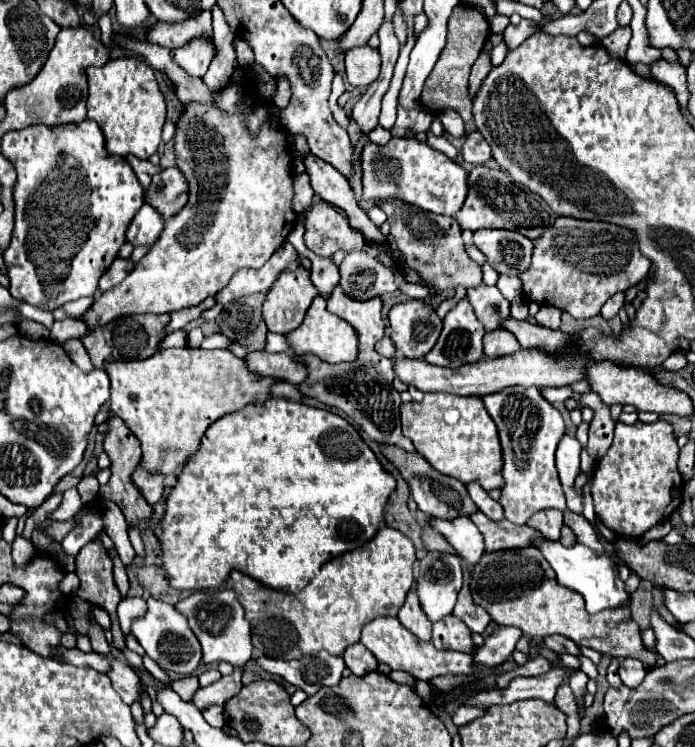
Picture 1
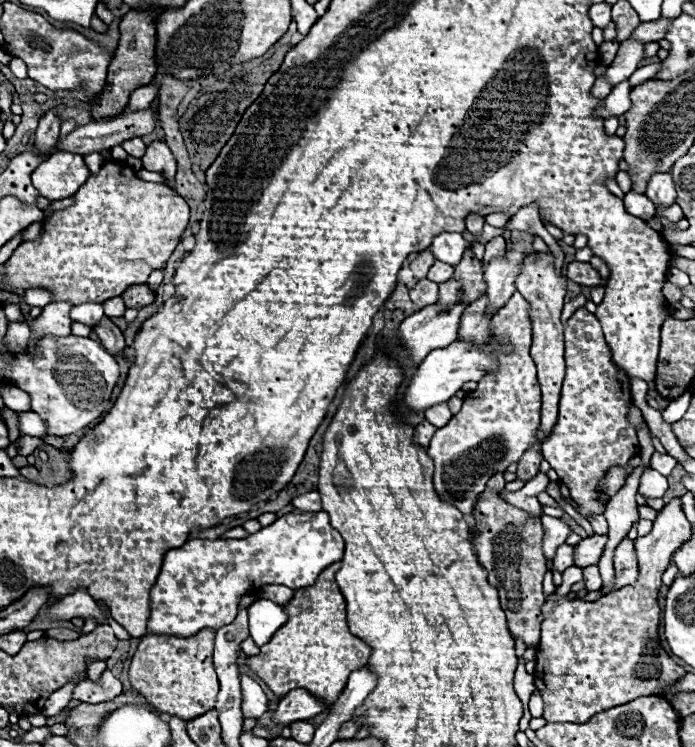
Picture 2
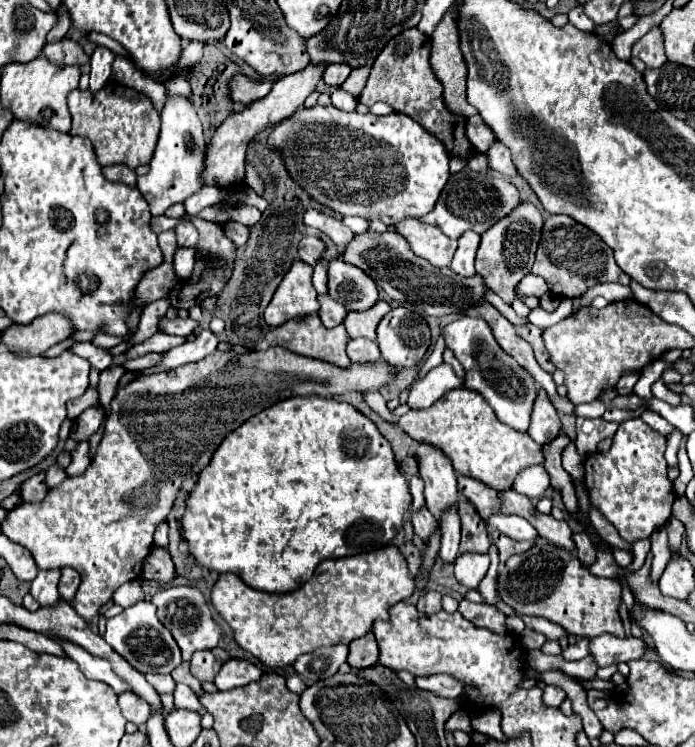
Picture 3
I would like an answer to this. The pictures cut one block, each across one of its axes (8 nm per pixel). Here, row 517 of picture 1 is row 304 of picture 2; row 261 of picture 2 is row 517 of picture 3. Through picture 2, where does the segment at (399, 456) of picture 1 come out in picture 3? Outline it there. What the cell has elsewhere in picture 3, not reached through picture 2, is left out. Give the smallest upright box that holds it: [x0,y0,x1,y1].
[458,498,490,554]

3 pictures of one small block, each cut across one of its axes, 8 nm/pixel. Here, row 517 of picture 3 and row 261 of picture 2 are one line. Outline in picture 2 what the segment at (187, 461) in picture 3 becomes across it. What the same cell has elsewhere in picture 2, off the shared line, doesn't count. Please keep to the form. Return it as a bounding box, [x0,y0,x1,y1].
[4,160,190,302]

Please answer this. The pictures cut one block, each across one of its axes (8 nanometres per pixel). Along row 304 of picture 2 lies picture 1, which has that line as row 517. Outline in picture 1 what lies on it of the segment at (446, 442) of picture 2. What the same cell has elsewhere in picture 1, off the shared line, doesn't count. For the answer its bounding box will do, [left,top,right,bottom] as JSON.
[482,388,566,524]

